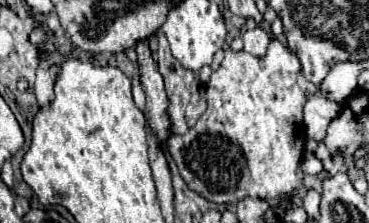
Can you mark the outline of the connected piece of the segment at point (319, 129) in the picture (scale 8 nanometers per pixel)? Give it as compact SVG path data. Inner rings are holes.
M313 94L307 104L305 104L305 130L307 130L307 138L311 140L323 140L329 128L329 122L333 122L333 118L337 118L337 114L341 114L343 106L321 96L321 94Z

